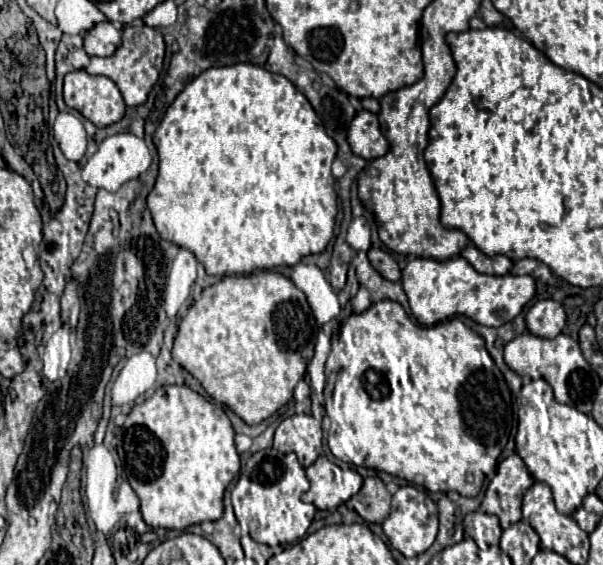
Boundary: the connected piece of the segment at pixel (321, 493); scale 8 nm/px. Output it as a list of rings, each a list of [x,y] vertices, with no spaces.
[[[324,456],[306,468],[306,476],[310,480],[310,490],[304,494],[304,500],[312,502],[318,510],[336,510],[362,486],[362,476],[356,470],[340,470]]]

